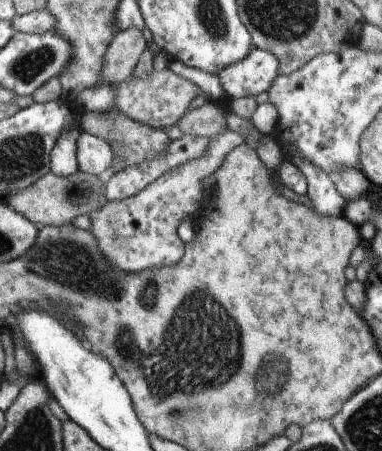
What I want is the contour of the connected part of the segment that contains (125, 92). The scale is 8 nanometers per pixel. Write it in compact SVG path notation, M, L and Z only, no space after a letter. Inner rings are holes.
M168 68L162 72L153 70L150 78L146 80L136 80L132 75L133 73L114 89L114 104L126 117L158 129L176 124L188 111L191 100L203 91L194 82L177 76Z

